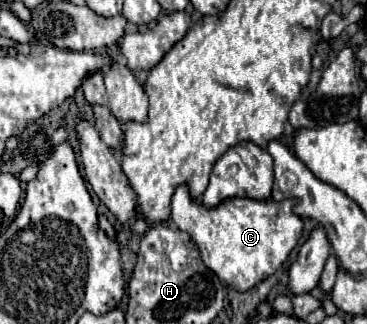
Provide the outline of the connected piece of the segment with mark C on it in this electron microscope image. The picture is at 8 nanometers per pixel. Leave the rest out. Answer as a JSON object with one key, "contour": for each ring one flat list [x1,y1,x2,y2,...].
{"contour":[[180,186,180,188,176,188,174,198,172,198,172,220,176,222,178,230,186,232,192,238,192,242,196,242,204,264,224,284,228,284,236,292,246,292,246,290,254,288,256,284,260,284,270,274,274,274,286,262,288,254,296,248,296,244,302,236,302,228,304,228,304,220,298,214,294,214,296,204,298,204,296,198,286,198,280,202,252,200,252,198,230,198,230,200,222,202,220,206,216,206,214,210,206,210,202,204,192,202,186,186]]}

